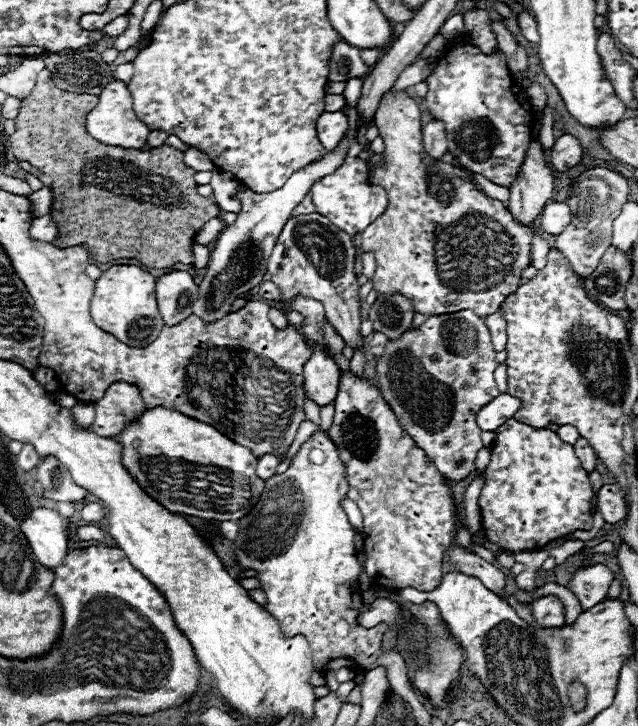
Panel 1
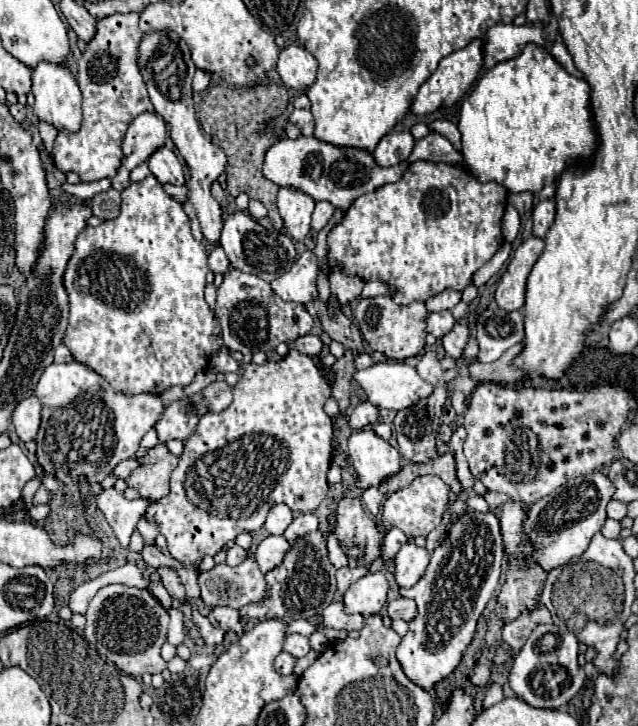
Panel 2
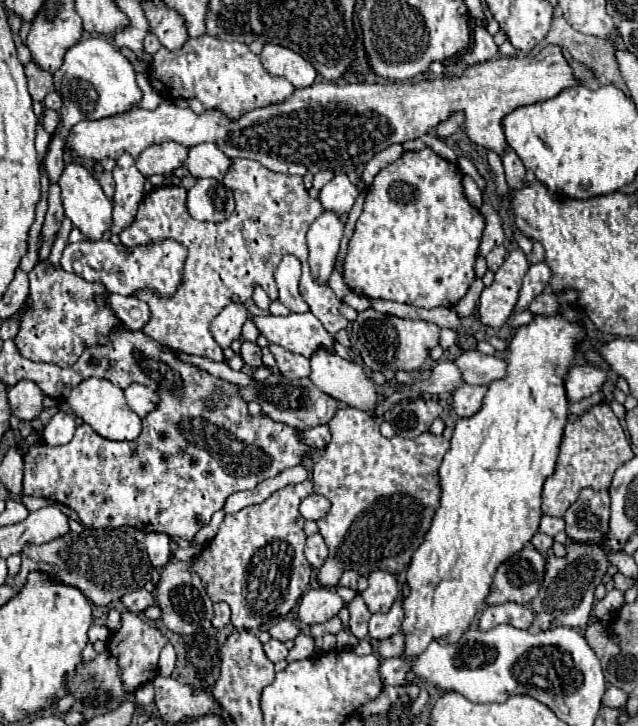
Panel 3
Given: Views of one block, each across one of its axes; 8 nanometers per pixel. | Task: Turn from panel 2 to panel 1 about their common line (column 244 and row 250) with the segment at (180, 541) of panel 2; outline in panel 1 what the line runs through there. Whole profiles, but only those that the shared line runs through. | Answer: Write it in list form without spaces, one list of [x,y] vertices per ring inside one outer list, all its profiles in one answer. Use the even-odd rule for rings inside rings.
[[[388,92],[382,98],[376,118],[386,148],[382,152],[384,164],[372,168],[370,184],[382,186],[390,204],[388,210],[362,232],[362,250],[372,252],[376,260],[374,290],[378,294],[406,296],[414,310],[424,316],[472,310],[476,316],[484,318],[498,312],[506,296],[516,292],[522,284],[520,272],[530,266],[532,236],[538,234],[538,228],[524,228],[514,222],[506,206],[478,190],[464,168],[444,164],[424,152],[420,108],[406,92],[394,96]]]

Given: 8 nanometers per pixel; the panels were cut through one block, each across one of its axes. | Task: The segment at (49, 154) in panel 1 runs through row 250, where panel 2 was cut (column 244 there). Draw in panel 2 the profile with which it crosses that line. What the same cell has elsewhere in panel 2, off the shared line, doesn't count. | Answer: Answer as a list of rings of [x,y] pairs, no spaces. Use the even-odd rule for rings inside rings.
[[[256,84],[252,88],[228,88],[228,86],[214,86],[208,90],[206,98],[202,100],[198,120],[204,132],[212,138],[216,146],[220,146],[226,154],[226,174],[228,174],[228,190],[244,190],[248,198],[260,200],[266,210],[268,218],[272,220],[274,228],[282,228],[282,218],[276,208],[276,194],[278,186],[270,184],[262,176],[262,160],[266,150],[278,142],[278,130],[268,128],[266,120],[278,116],[288,104],[288,92],[280,84]]]

